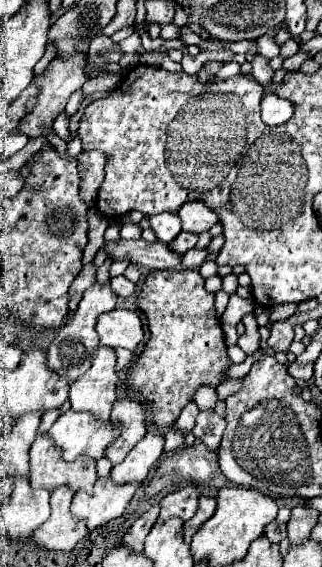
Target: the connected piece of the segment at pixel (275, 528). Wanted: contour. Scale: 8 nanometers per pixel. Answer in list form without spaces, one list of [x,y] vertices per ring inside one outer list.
[[[271,521],[271,523],[265,527],[265,537],[269,537],[269,541],[281,543],[281,539],[283,539],[285,535],[287,535],[287,525],[285,525],[285,523]]]

